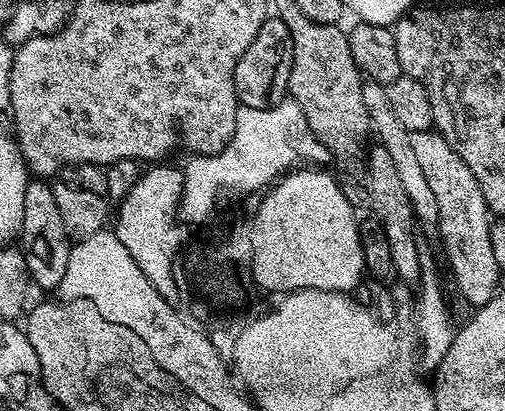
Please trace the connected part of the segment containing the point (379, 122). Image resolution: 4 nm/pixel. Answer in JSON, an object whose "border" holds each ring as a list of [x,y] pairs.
{"border":[[[371,80],[365,81],[362,88],[362,104],[366,104],[368,115],[372,121],[371,133],[376,138],[375,141],[378,145],[386,148],[386,153],[390,155],[392,163],[398,167],[399,180],[406,196],[410,196],[412,215],[416,217],[416,225],[422,231],[423,237],[435,239],[440,233],[438,200],[434,200],[434,192],[430,189],[430,183],[426,181],[425,174],[422,173],[422,167],[414,153],[414,148],[410,145],[410,133],[392,113],[384,89],[385,87],[379,86],[377,82]]]}

